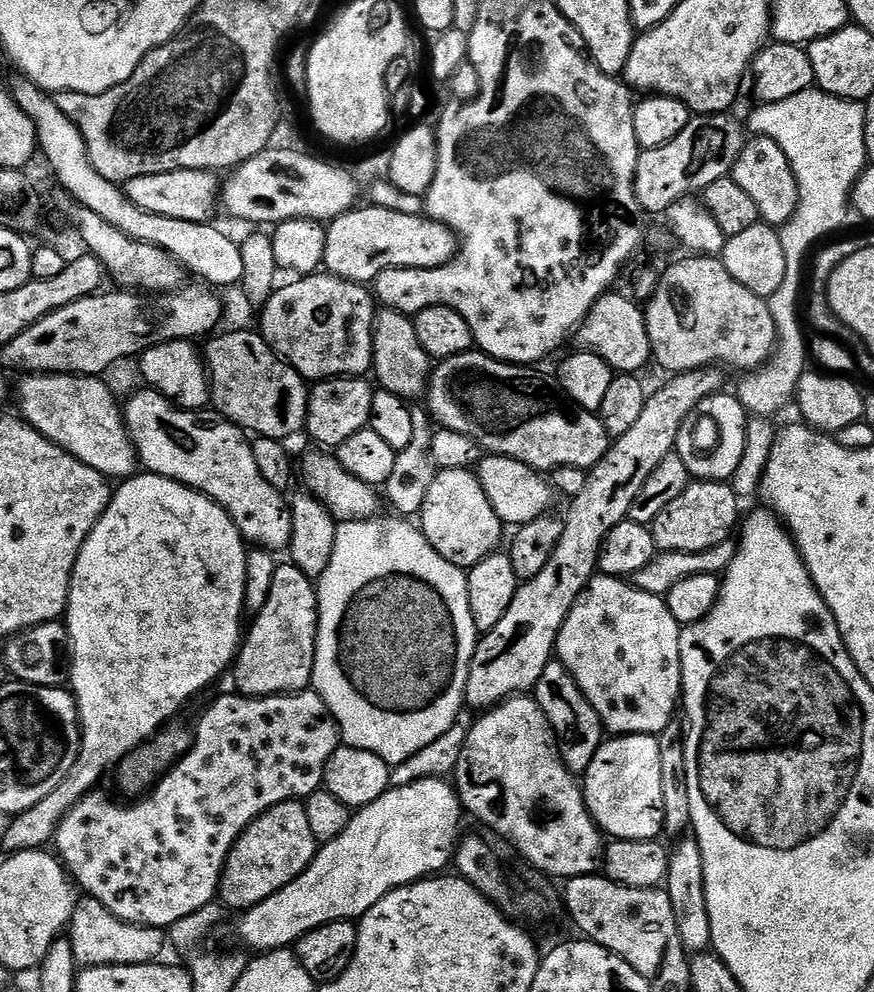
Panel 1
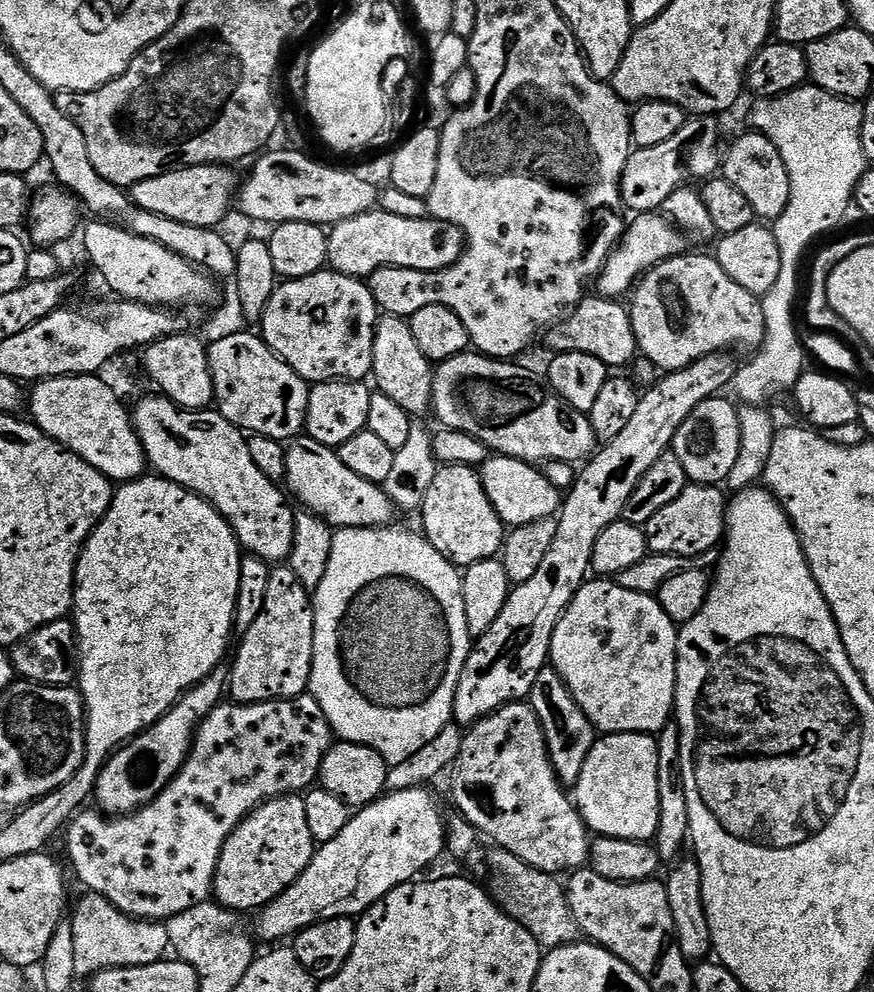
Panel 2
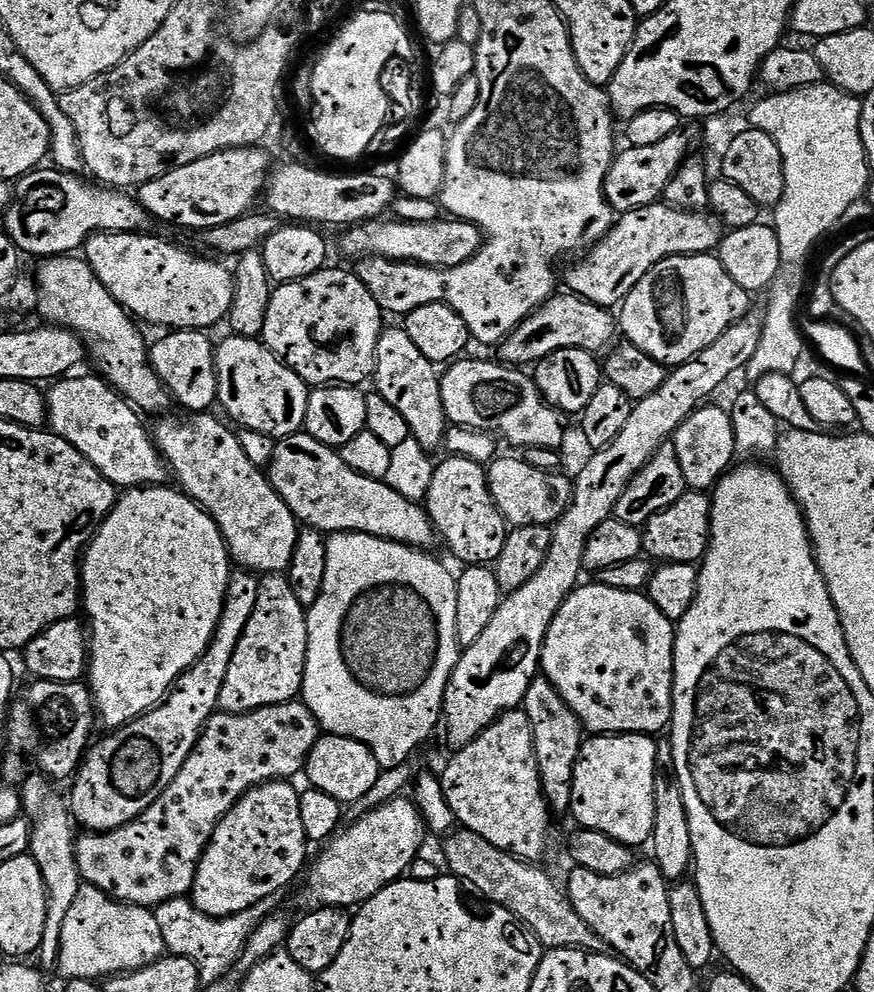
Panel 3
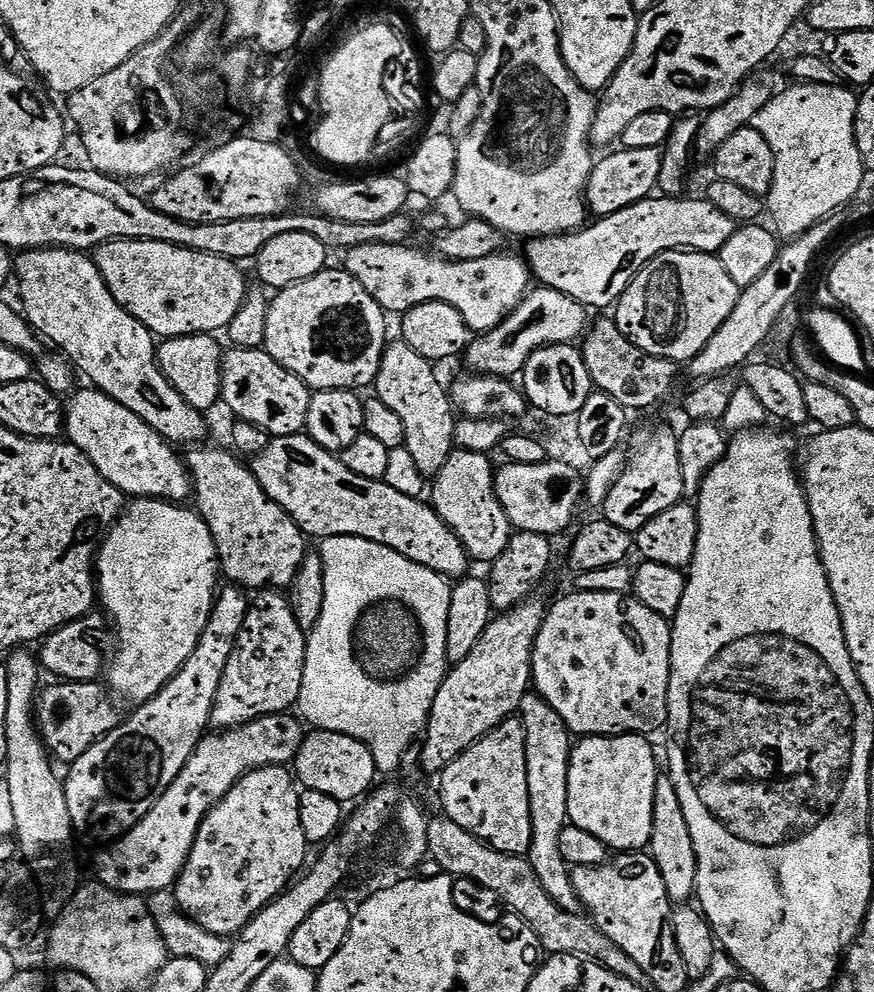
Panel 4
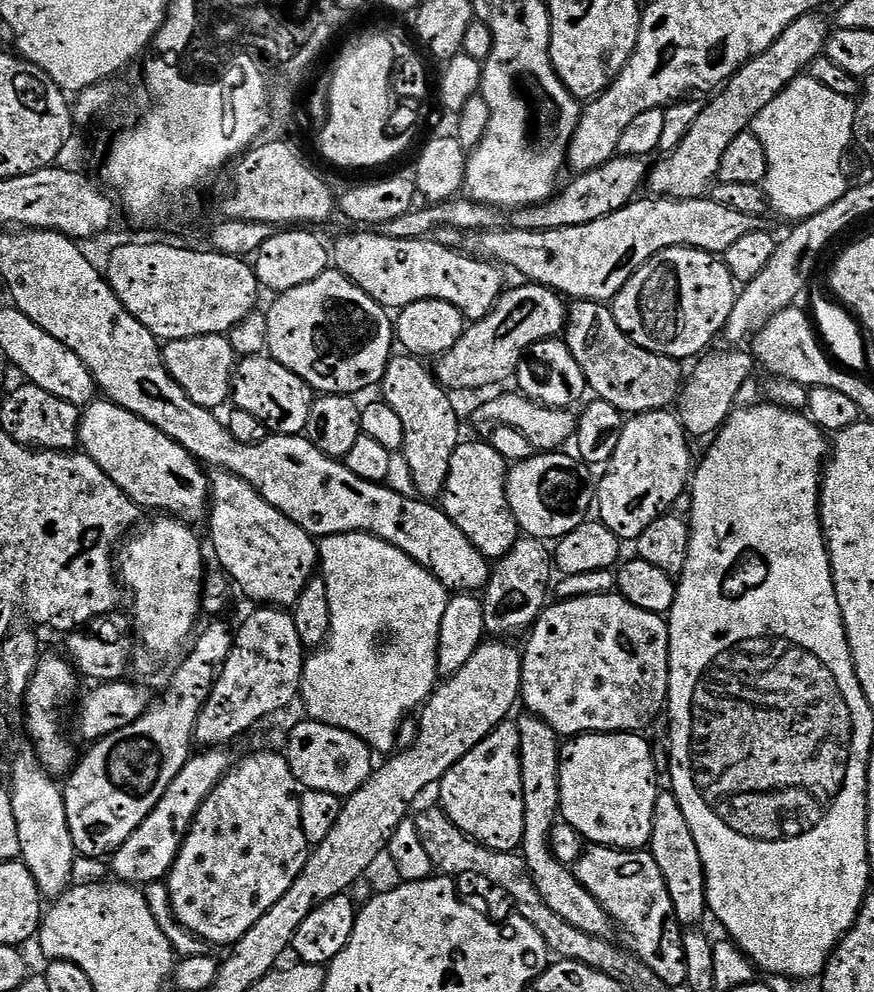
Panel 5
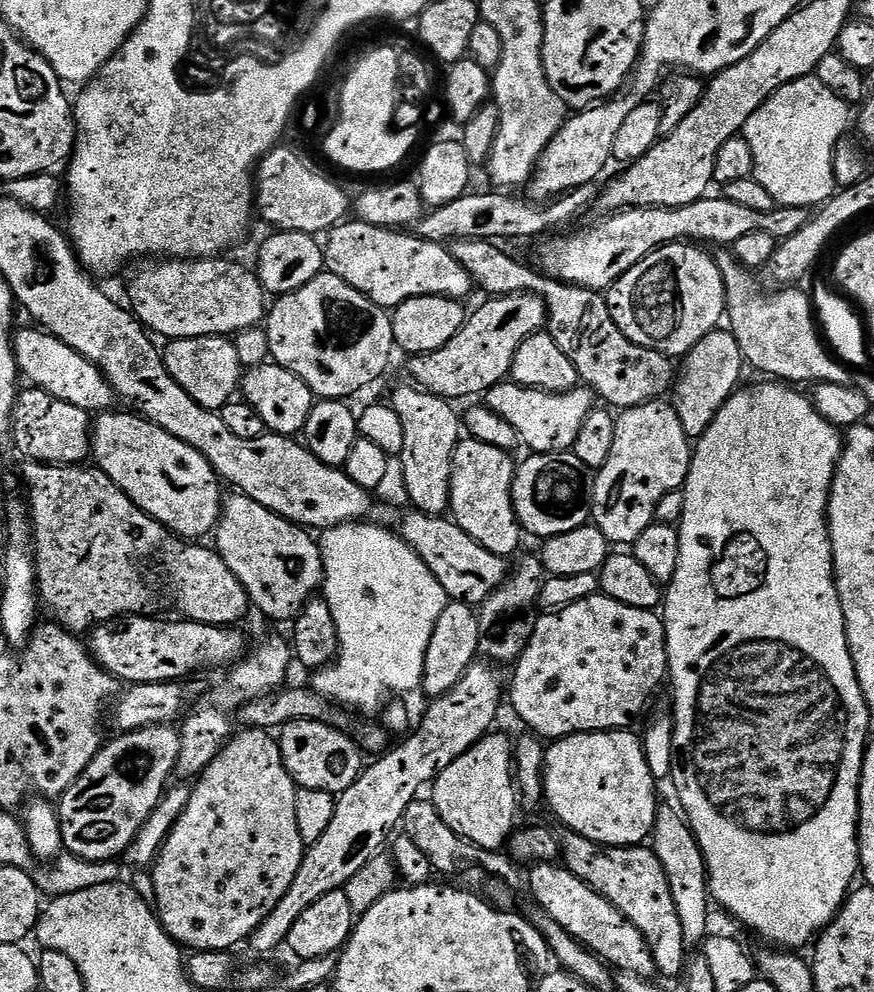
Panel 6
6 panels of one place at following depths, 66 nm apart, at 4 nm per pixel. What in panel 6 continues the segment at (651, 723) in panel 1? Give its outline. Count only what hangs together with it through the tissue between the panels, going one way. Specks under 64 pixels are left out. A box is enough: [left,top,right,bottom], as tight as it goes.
[510,594,668,738]

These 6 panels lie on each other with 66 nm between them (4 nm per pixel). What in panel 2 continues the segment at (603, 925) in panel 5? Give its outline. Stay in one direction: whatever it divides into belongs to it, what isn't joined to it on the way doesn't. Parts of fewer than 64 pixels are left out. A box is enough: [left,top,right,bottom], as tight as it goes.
[530,666,597,786]

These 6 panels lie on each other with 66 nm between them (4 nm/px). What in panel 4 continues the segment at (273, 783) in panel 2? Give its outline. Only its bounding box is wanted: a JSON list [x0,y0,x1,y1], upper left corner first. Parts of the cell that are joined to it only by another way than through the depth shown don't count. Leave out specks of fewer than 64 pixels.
[95,716,306,898]

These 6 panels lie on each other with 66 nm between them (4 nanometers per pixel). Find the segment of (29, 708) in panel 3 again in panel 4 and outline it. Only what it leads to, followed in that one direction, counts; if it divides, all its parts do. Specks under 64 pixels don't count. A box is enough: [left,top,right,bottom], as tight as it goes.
[35,682,122,766]

